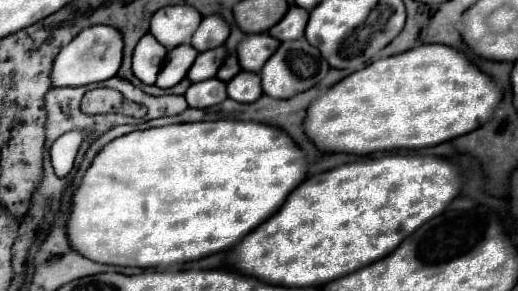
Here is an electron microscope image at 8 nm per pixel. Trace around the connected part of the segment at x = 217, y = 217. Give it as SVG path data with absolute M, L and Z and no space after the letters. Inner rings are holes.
M221 119L221 121L199 121L199 123L181 123L181 125L167 125L157 129L145 129L145 131L133 131L129 135L123 135L109 145L101 149L101 153L93 159L91 167L87 169L79 189L73 195L73 211L71 219L67 223L71 245L87 255L87 259L97 263L111 263L111 265L125 265L125 267L157 267L157 265L171 265L171 263L187 263L195 261L219 251L225 251L233 245L237 245L249 231L257 229L265 219L269 219L273 213L279 211L279 207L285 203L289 193L293 193L307 177L309 161L303 153L303 149L287 135L287 131L257 123L257 121L233 121L233 119Z

